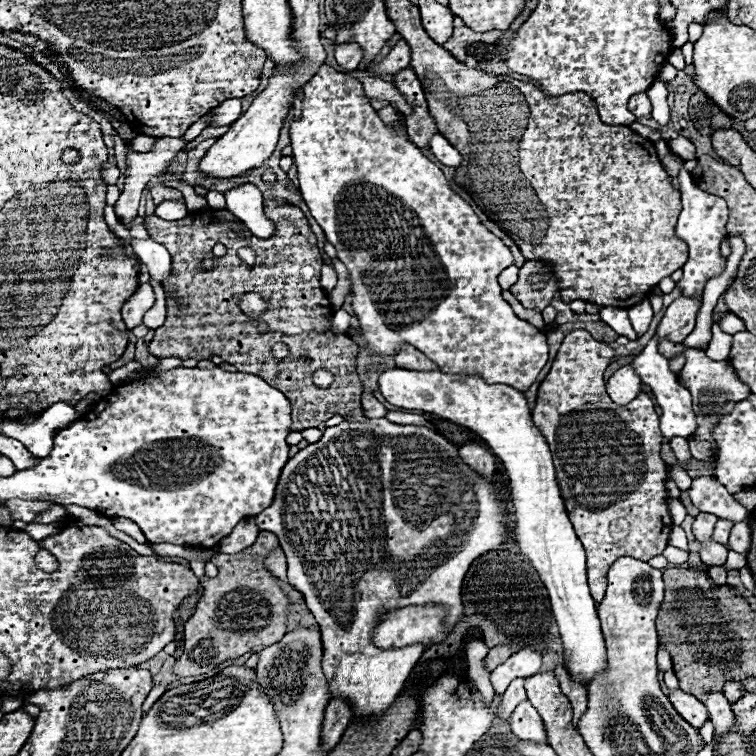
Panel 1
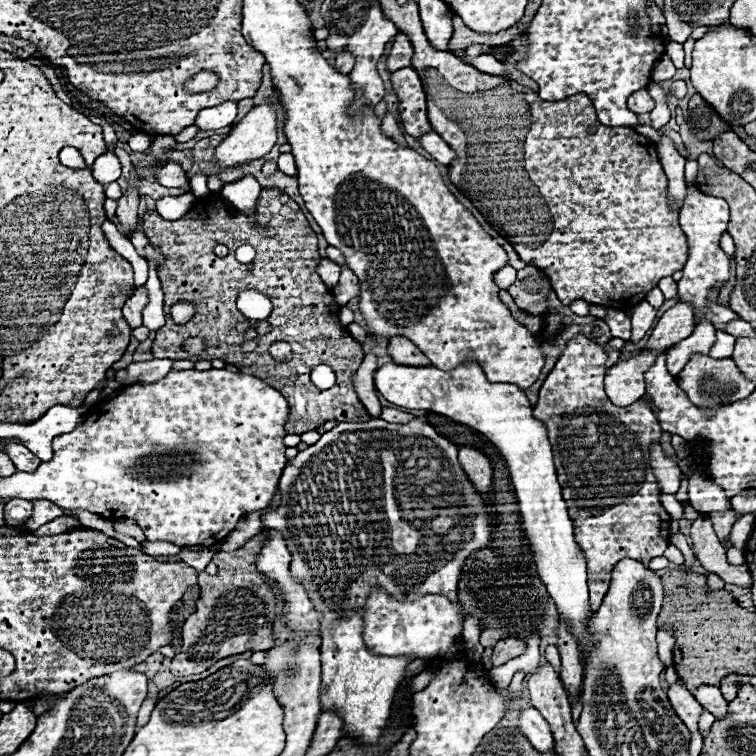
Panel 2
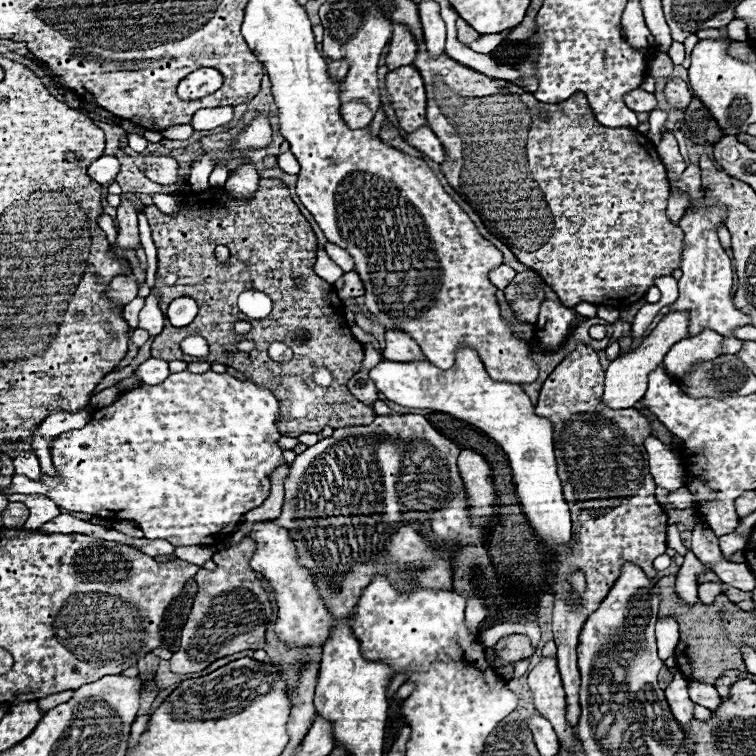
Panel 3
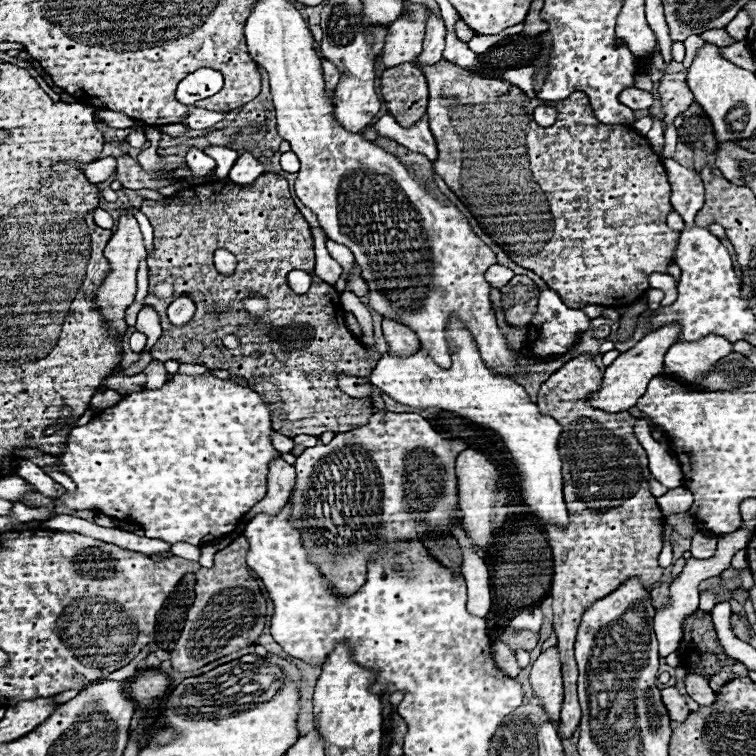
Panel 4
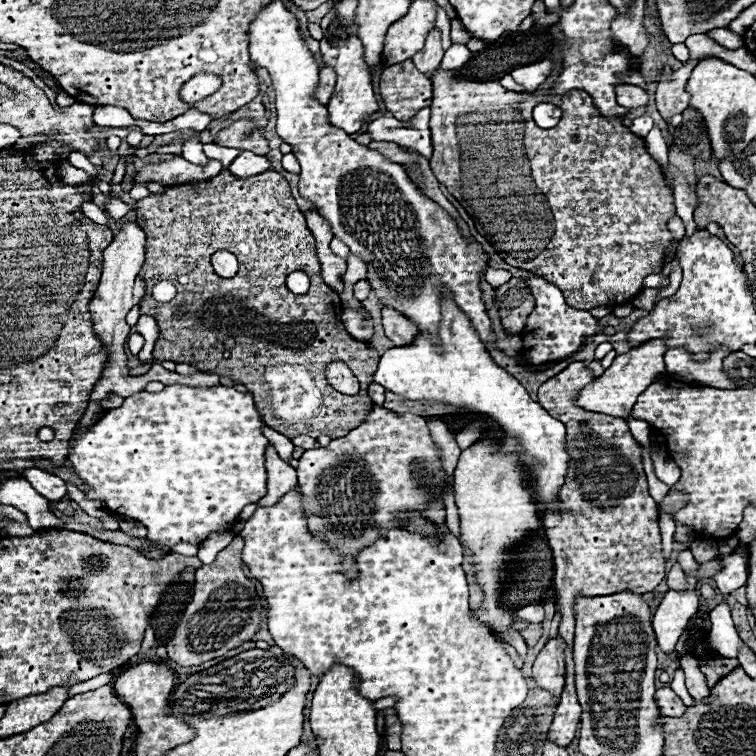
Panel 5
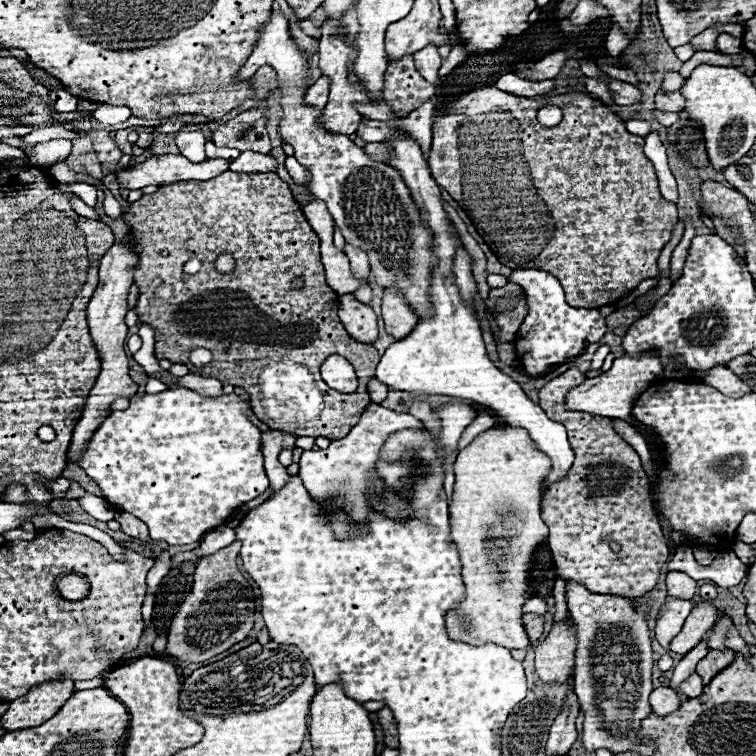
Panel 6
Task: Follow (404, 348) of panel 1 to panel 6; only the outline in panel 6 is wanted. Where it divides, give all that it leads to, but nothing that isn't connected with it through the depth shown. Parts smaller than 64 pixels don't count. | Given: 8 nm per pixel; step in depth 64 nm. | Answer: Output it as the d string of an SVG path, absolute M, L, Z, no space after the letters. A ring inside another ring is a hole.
M388 286L384 290L382 320L386 324L386 332L396 340L402 340L404 336L408 336L418 322L418 316L412 314L412 310L408 308L408 302L404 300L404 292L400 292L400 288L396 286Z

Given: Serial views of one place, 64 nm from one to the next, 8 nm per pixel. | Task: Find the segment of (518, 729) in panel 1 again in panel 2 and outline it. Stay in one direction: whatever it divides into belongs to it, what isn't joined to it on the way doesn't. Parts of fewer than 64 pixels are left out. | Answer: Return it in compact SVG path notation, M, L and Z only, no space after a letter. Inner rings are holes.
M526 708L520 714L518 728L538 752L554 752L554 738L550 732L550 724L540 716L536 708Z

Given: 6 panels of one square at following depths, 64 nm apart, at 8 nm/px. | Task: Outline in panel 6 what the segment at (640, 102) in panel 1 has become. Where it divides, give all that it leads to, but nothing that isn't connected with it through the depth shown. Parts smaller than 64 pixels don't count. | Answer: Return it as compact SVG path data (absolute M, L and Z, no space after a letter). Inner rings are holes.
M616 78L608 80L608 90L612 92L612 100L620 106L630 106L630 104L636 104L642 100L642 92L636 86L616 80Z

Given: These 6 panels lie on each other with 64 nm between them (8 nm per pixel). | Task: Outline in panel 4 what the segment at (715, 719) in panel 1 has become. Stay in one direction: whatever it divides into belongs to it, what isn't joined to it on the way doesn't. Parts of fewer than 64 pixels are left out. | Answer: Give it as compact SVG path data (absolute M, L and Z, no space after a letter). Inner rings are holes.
M686 668L686 690L688 694L702 706L714 704L714 690L708 686L708 678L702 678L698 672L692 672L692 668Z

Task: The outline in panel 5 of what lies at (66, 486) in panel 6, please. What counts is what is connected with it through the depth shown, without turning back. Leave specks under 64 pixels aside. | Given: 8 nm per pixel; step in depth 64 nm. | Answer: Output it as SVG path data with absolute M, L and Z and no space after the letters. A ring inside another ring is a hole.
M30 468L24 472L24 476L34 486L34 490L48 500L60 500L66 494L66 482L54 474L48 474L38 468Z

